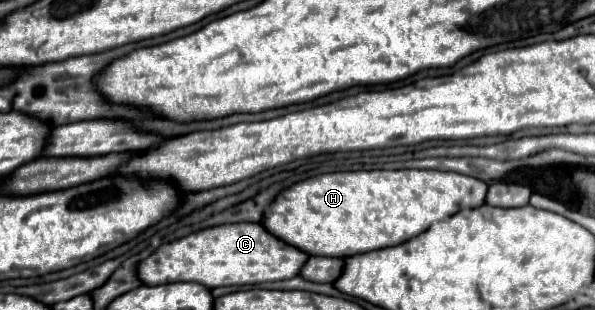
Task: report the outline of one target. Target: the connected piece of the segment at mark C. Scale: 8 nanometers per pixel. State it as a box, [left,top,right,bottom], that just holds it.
[138,222,306,288]

